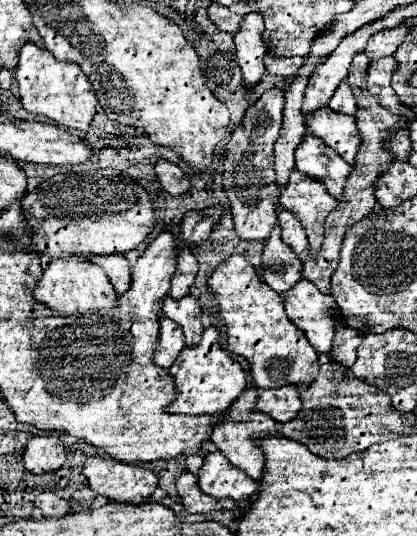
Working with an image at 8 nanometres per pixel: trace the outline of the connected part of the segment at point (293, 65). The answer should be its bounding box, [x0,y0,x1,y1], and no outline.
[264,55,304,77]

